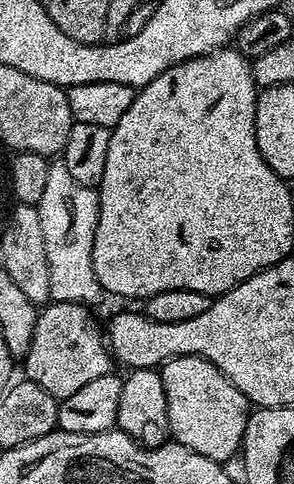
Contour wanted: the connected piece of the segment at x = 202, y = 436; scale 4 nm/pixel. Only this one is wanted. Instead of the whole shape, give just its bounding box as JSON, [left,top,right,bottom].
[158,356,250,464]

